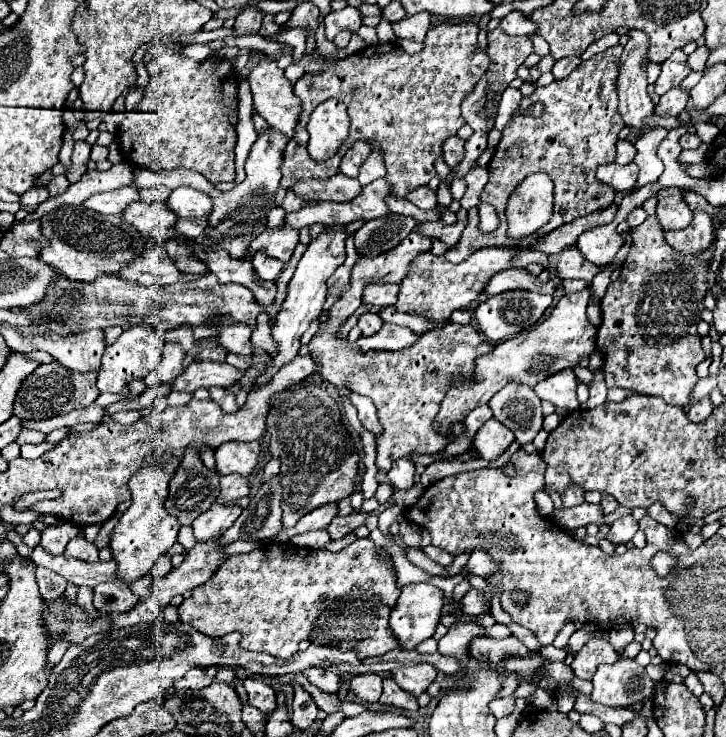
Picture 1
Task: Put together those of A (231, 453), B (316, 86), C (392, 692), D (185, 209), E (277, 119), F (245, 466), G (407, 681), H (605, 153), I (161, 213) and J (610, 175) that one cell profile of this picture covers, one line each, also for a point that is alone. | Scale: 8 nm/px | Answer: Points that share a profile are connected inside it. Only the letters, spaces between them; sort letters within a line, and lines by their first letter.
A F
B
C
D
E
G
H
I
J

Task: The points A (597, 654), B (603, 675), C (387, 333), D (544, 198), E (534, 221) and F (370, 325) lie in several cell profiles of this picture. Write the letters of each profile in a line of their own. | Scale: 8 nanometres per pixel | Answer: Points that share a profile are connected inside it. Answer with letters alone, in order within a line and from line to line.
A
B
C
D E
F

